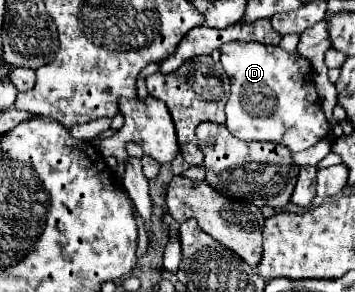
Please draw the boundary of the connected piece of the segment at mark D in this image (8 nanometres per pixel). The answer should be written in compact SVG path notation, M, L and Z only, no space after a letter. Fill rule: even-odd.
M226 43L220 51L222 67L232 81L232 93L226 103L226 127L234 137L282 143L296 153L316 145L328 133L308 59L260 43Z

